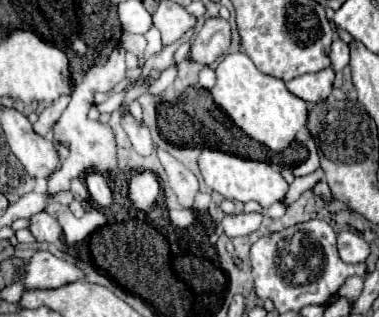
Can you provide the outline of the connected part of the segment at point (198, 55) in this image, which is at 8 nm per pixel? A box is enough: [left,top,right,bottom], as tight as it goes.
[191,18,231,64]

